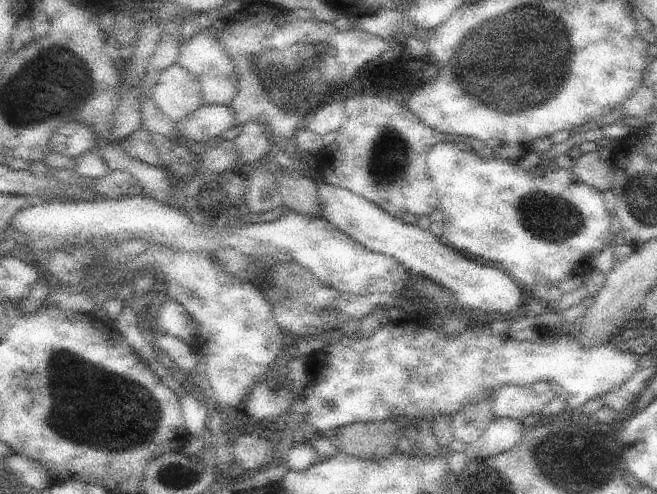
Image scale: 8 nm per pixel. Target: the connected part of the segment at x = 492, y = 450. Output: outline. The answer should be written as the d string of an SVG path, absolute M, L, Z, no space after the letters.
M508 417L495 418L488 430L472 446L472 456L488 458L512 450L524 436L524 426L519 420Z

